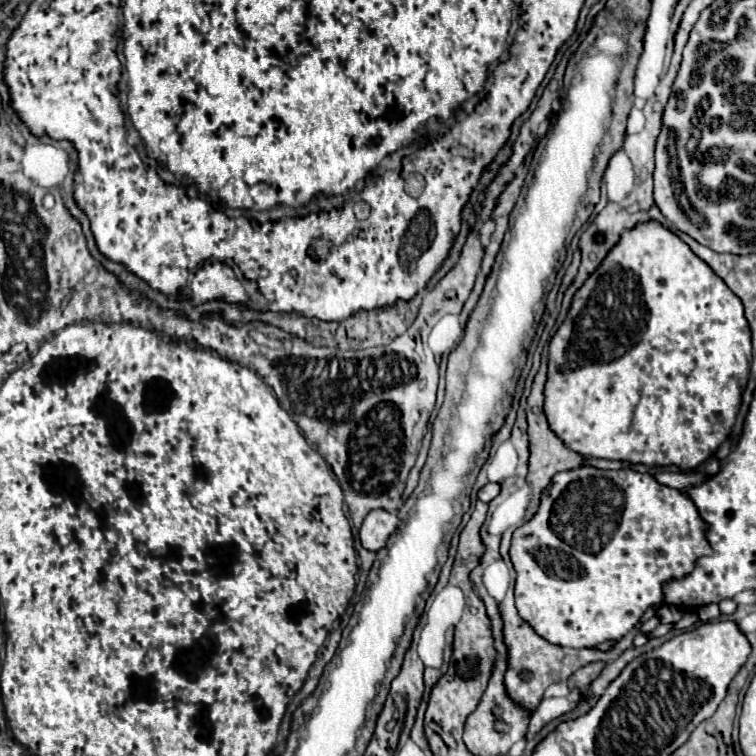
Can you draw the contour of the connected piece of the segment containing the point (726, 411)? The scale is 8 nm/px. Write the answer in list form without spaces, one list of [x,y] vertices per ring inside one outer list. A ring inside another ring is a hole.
[[[645,222],[625,232],[599,270],[577,290],[567,320],[549,344],[545,414],[551,430],[585,458],[695,468],[727,438],[751,368],[751,332],[739,298],[667,226]]]

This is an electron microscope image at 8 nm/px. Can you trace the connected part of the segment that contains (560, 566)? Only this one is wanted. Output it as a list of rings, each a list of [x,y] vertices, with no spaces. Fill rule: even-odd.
[[[583,466],[579,470],[555,474],[551,486],[541,496],[541,506],[539,506],[537,514],[527,524],[523,524],[521,528],[517,528],[513,532],[509,554],[511,554],[511,562],[515,566],[515,572],[517,572],[515,606],[521,614],[521,618],[525,622],[529,622],[537,630],[537,634],[543,636],[545,640],[549,640],[551,644],[569,646],[569,648],[591,648],[591,646],[603,644],[607,640],[619,640],[641,620],[641,616],[645,614],[645,610],[649,606],[663,600],[663,590],[661,590],[663,582],[667,582],[671,578],[687,576],[695,566],[695,558],[711,552],[711,548],[707,546],[707,540],[705,540],[705,530],[707,530],[707,524],[699,518],[699,512],[695,510],[695,504],[687,498],[687,494],[683,494],[681,490],[659,484],[651,474],[639,474],[633,470],[599,470],[593,466]]]

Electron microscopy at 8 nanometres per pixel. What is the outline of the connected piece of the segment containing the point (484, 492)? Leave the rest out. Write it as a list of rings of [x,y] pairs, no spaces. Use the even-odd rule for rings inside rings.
[[[489,482],[487,486],[483,486],[483,488],[479,490],[479,500],[483,500],[483,502],[491,502],[499,492],[501,492],[501,486]]]

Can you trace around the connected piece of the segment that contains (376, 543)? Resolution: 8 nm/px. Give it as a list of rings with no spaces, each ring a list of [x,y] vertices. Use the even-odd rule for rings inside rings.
[[[371,510],[371,514],[367,514],[359,530],[363,548],[373,550],[373,552],[385,548],[389,536],[395,532],[397,526],[399,526],[399,518],[395,514],[385,512],[385,510]]]

